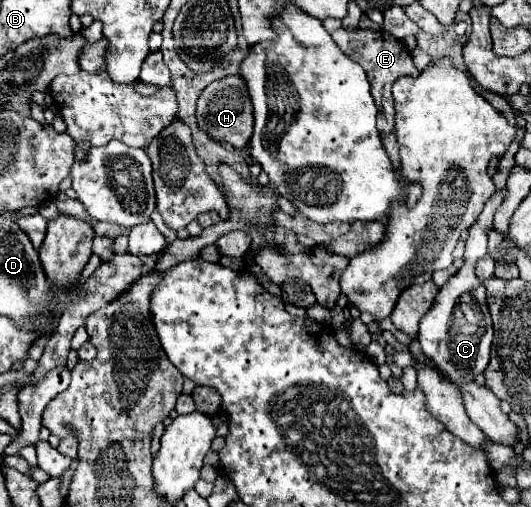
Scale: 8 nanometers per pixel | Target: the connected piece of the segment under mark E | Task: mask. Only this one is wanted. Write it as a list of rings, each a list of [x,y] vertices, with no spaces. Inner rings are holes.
[[[335,30],[333,34],[333,40],[337,42],[337,46],[341,48],[343,54],[347,54],[353,62],[357,62],[367,78],[369,78],[369,84],[371,84],[371,94],[375,98],[375,104],[377,104],[377,130],[383,134],[383,132],[391,132],[393,130],[393,116],[395,116],[395,110],[393,110],[393,96],[391,96],[391,86],[393,82],[399,78],[399,76],[417,76],[419,70],[415,68],[413,60],[411,60],[411,54],[409,50],[405,48],[405,44],[397,38],[391,38],[387,34],[382,34],[379,31],[372,30]]]

